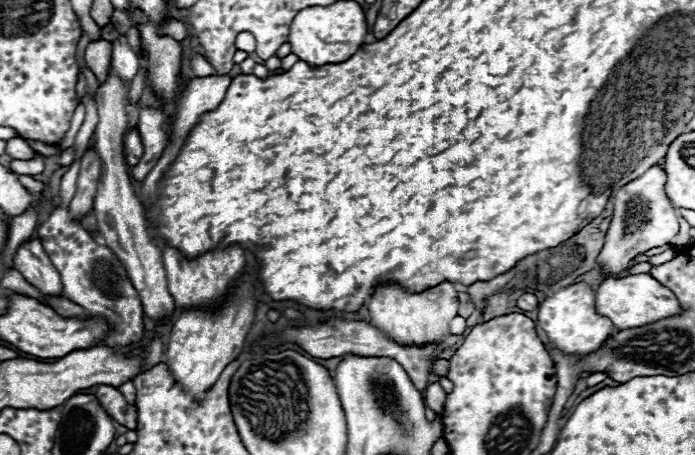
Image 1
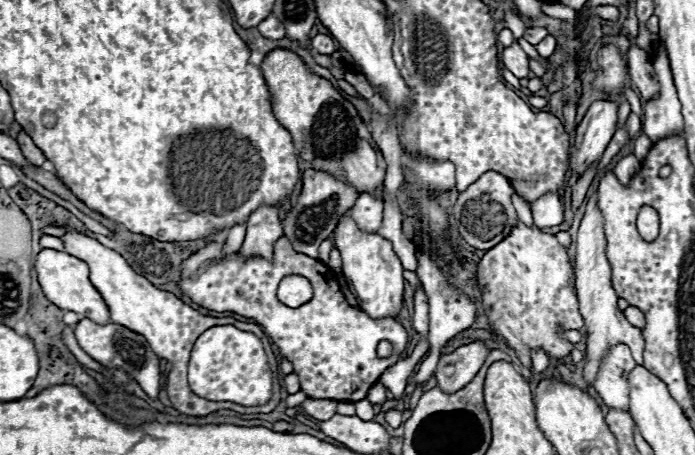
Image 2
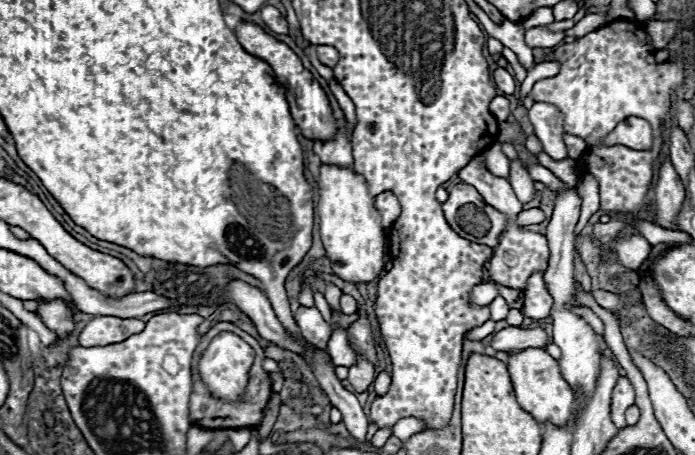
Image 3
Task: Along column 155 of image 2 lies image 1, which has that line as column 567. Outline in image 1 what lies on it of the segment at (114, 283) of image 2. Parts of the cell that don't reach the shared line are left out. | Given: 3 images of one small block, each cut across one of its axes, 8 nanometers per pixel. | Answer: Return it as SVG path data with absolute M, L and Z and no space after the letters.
M586 282L570 284L562 290L558 290L552 296L546 296L538 304L538 324L546 332L548 340L562 348L564 352L582 352L588 354L608 338L608 334L616 332L614 324L606 320L604 316L596 314L594 308L594 290Z

